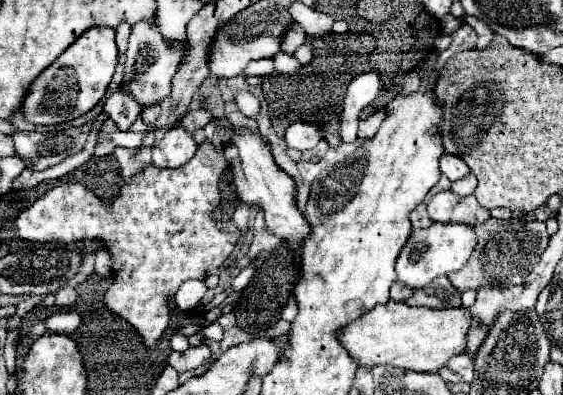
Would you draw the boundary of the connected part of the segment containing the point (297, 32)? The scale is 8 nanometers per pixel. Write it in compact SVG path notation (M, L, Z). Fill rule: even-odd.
M292 21L290 27L282 33L282 51L284 51L286 55L294 55L294 51L296 51L300 45L306 43L306 37L308 37L308 35L306 35L304 27L302 27L300 23Z

